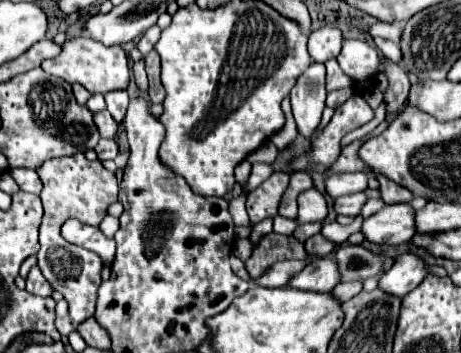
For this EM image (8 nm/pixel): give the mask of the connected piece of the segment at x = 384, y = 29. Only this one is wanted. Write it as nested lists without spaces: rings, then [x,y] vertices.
[[[377,23],[368,28],[368,33],[372,37],[380,36],[399,43],[402,29],[394,24]]]

